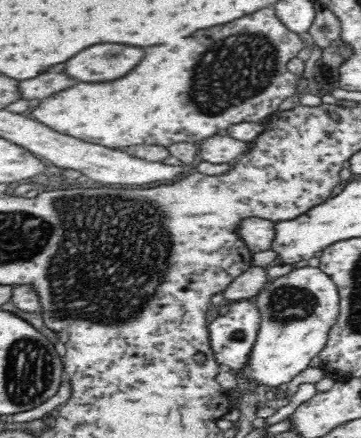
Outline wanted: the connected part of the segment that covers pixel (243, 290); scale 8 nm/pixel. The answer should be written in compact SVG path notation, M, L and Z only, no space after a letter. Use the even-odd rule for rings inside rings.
M252 265L243 272L223 292L223 296L234 301L248 300L257 294L268 284L266 267Z

